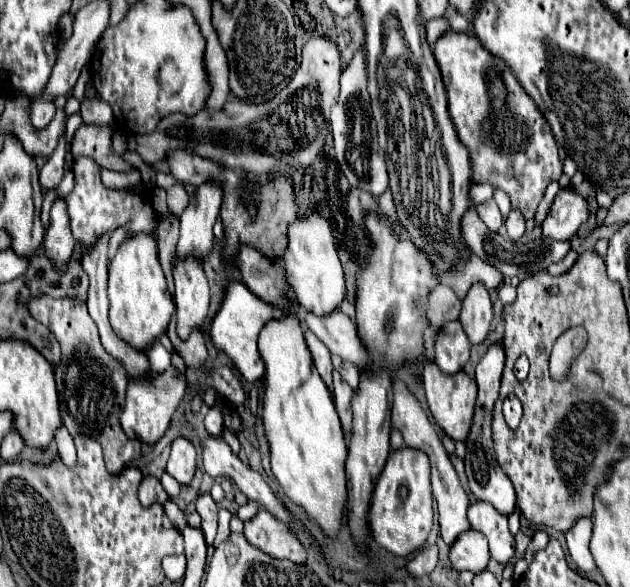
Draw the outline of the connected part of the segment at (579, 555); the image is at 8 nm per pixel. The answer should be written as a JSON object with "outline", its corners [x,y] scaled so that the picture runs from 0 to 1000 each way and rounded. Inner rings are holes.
{"outline":[[[921,881],[898,908],[898,925],[902,925],[902,939],[905,949],[911,952],[911,959],[924,969],[924,973],[940,973],[943,952],[937,945],[933,925],[937,925],[937,911],[940,911],[940,884],[937,881]]]}

